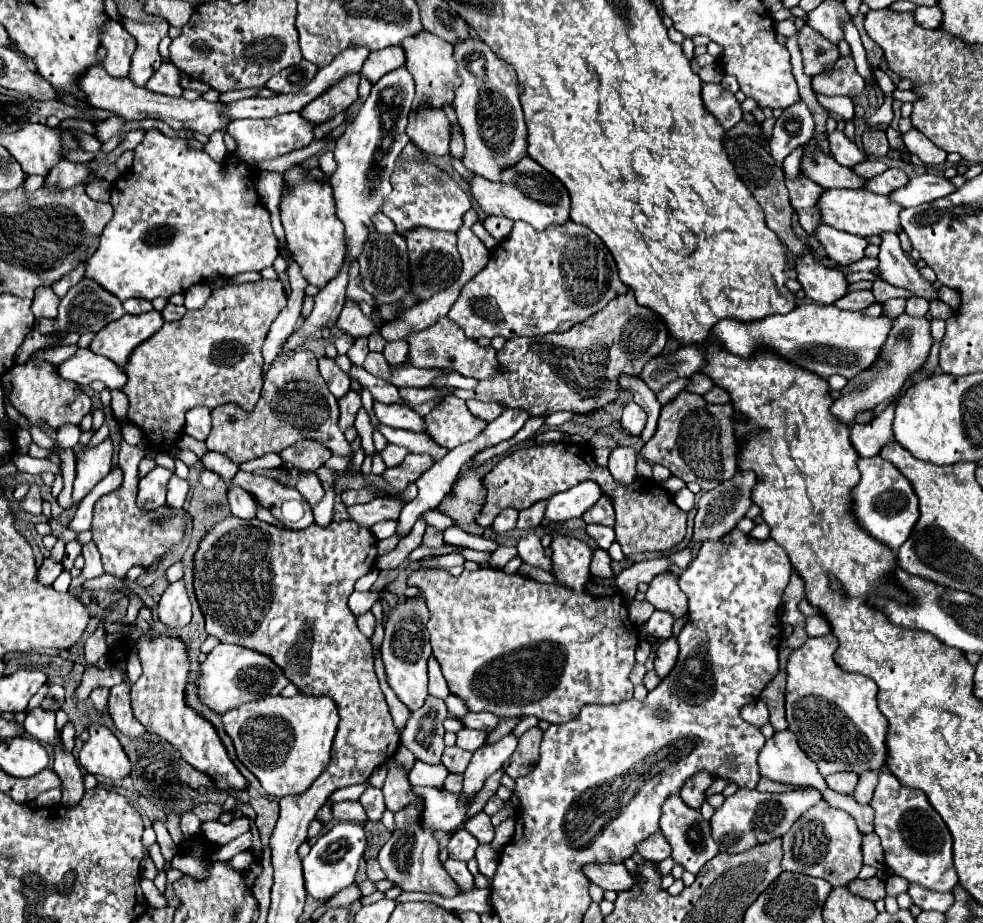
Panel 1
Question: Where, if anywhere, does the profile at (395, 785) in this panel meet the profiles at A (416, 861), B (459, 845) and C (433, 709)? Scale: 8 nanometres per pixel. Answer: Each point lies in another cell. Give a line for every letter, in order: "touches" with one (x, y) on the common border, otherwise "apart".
A: touches (406, 805)
B: apart
C: touches (409, 750)

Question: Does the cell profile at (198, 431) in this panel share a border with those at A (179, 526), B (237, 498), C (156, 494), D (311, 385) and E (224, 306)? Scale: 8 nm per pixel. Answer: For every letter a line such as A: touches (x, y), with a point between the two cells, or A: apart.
A: apart
B: apart
C: apart
D: touches (210, 425)
E: touches (190, 409)

